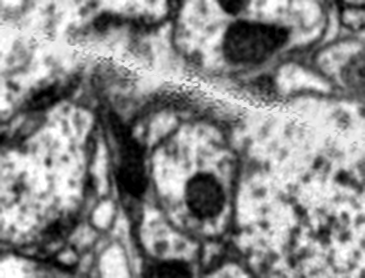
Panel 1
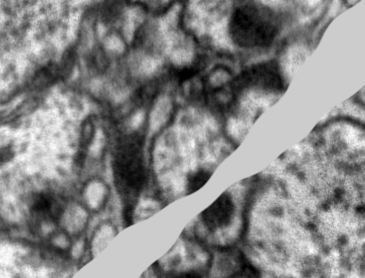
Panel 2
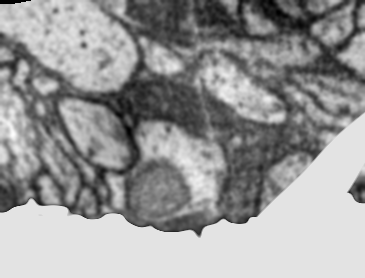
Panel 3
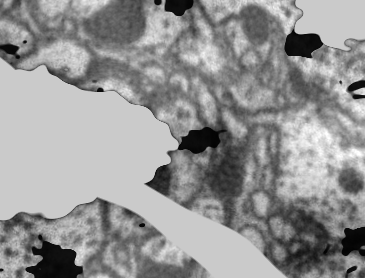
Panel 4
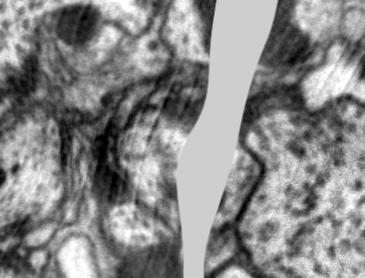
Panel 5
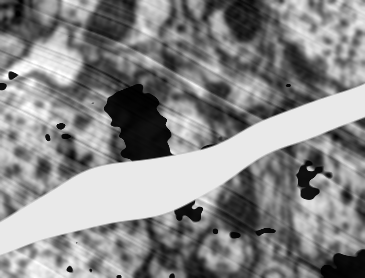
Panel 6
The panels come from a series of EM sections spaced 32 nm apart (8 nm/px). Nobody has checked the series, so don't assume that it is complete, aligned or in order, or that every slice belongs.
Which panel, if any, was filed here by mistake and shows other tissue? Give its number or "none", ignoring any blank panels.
3

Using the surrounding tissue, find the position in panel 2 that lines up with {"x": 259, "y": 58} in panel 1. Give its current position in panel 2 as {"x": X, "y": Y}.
{"x": 267, "y": 42}

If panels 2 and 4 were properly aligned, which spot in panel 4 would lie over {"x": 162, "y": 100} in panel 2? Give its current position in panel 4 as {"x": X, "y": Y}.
{"x": 207, "y": 99}

